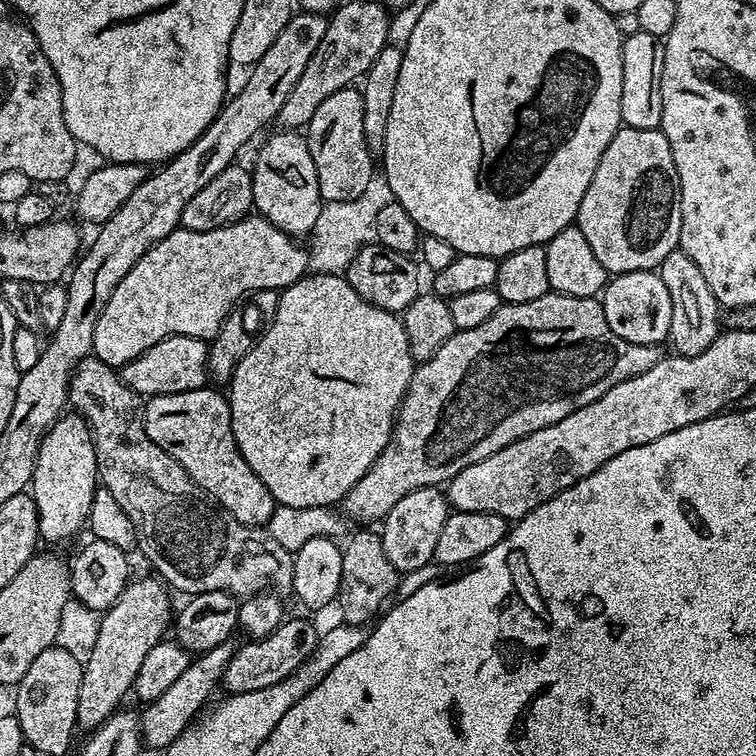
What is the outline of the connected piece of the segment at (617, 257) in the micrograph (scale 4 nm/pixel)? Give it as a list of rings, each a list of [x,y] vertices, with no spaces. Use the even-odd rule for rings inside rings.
[[[621,126],[616,131],[598,162],[598,170],[594,170],[594,178],[590,178],[590,186],[586,186],[586,194],[582,194],[574,224],[582,230],[586,242],[590,242],[590,250],[594,250],[609,274],[659,269],[662,258],[677,251],[682,226],[680,183],[670,142],[666,142],[659,128],[638,130]]]

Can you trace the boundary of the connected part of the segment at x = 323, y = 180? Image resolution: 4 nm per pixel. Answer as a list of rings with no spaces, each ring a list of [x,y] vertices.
[[[349,86],[330,94],[306,129],[310,146],[310,158],[314,158],[314,170],[318,170],[318,190],[321,201],[346,202],[358,198],[374,174],[374,157],[366,146],[366,134],[362,127],[362,94],[359,87]]]

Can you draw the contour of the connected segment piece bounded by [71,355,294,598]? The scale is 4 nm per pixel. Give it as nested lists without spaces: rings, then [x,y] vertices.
[[[91,355],[76,365],[72,381],[76,384],[76,400],[71,407],[84,417],[92,430],[99,483],[114,494],[118,506],[126,510],[126,518],[134,522],[136,548],[156,567],[155,575],[165,585],[174,586],[188,596],[197,596],[206,590],[222,590],[237,598],[247,598],[269,590],[276,594],[292,592],[293,553],[287,552],[282,542],[278,542],[263,527],[238,522],[234,514],[227,512],[213,500],[210,493],[192,481],[180,463],[152,441],[144,425],[145,401],[124,384],[117,369]]]

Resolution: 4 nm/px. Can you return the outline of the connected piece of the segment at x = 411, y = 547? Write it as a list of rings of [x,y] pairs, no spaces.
[[[439,487],[419,488],[406,494],[406,498],[402,498],[402,502],[398,502],[398,506],[394,506],[394,510],[384,516],[379,529],[386,558],[390,558],[390,562],[394,562],[394,566],[402,574],[416,572],[427,564],[431,565],[434,546],[438,546],[438,537],[442,535],[442,526],[446,526],[448,515],[448,498]]]

